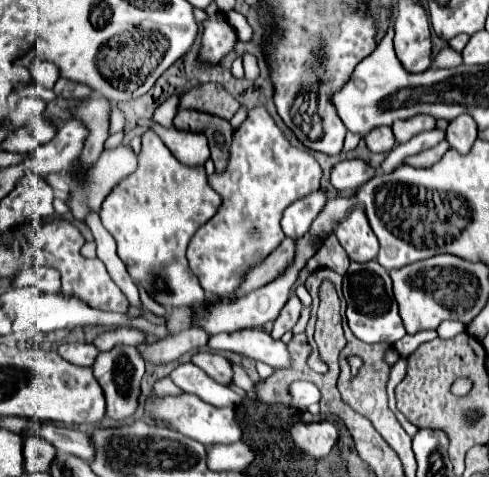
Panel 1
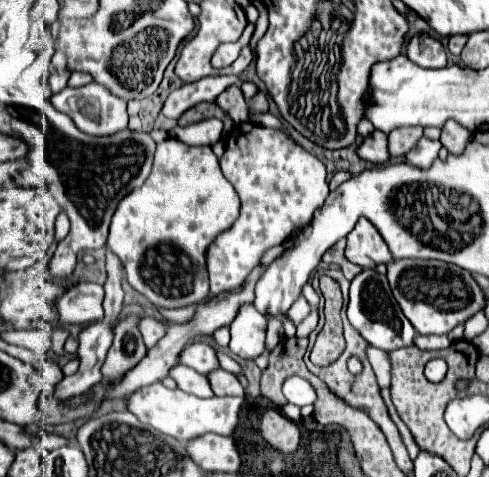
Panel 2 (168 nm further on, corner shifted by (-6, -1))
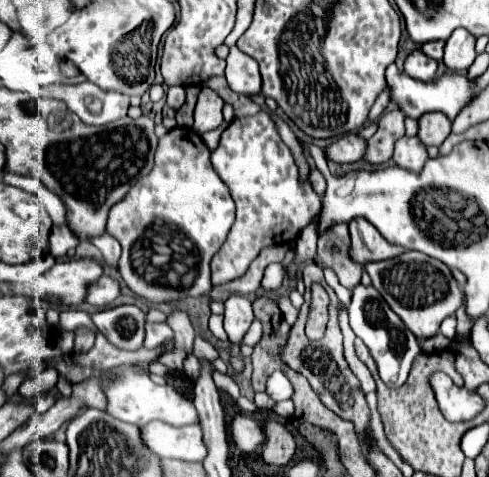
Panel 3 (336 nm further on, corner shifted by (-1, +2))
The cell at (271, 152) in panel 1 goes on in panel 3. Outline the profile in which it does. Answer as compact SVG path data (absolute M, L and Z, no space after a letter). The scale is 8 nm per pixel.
M260 111L252 117L234 119L222 133L220 145L212 151L212 165L220 179L230 187L236 203L236 221L220 251L212 257L212 285L242 277L248 265L266 245L288 245L320 213L322 199L310 181L300 181L296 159L282 143L270 115Z

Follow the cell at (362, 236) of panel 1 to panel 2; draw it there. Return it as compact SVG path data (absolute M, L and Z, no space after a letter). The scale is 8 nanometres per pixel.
M359 218L357 226L347 234L345 258L361 268L375 268L377 264L389 264L393 260L377 228L363 218Z

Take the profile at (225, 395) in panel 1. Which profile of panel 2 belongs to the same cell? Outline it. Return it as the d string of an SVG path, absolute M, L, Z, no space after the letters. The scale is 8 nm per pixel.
M173 366L169 376L177 382L177 386L189 394L195 394L195 396L201 396L201 398L211 398L213 396L213 390L209 386L209 380L207 376L195 372L193 368L187 368L187 366Z

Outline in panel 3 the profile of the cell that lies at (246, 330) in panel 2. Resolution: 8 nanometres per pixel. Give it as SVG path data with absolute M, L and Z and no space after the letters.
M230 295L230 299L224 305L224 329L228 333L228 339L234 345L242 345L242 339L254 321L252 303L242 295Z

